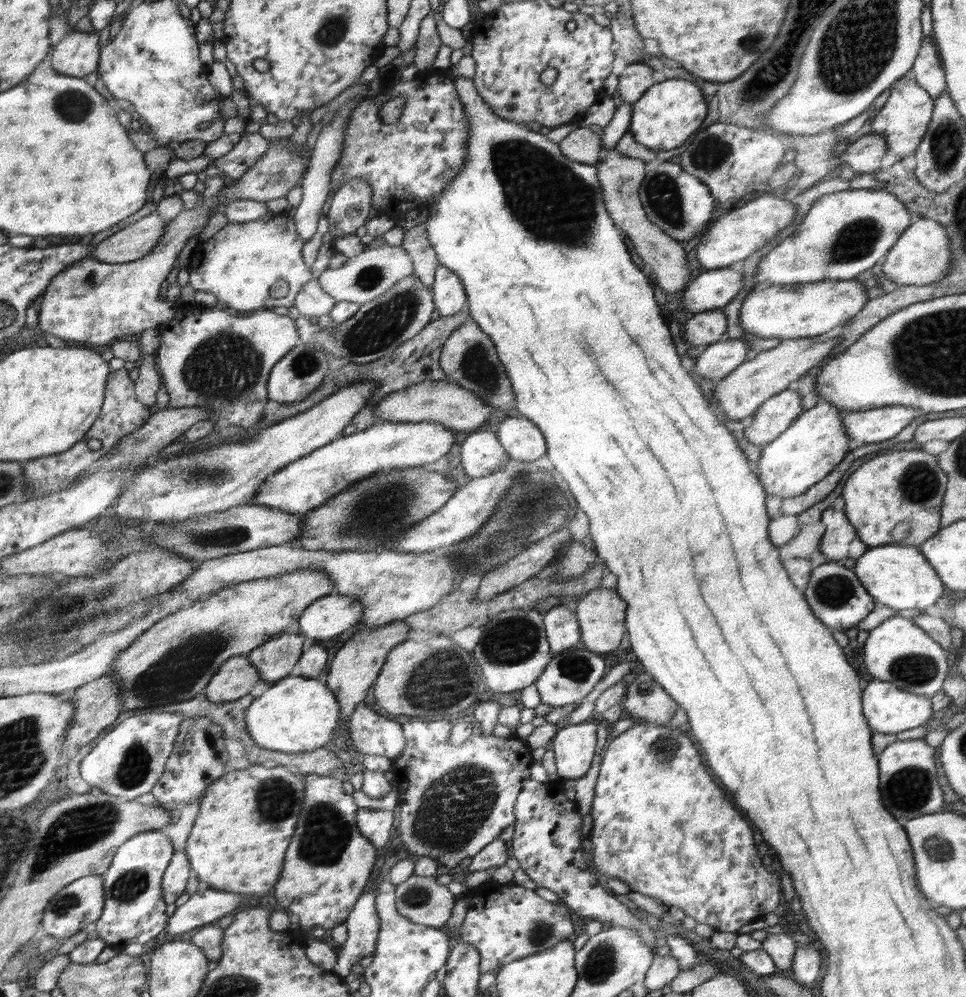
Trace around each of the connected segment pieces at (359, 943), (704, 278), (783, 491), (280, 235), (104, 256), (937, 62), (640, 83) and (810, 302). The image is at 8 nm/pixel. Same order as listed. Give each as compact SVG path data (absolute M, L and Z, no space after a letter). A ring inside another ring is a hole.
M369 886L359 897L355 909L348 915L345 923L348 929L348 939L342 944L342 951L337 954L337 963L333 973L346 977L363 958L368 958L376 950L376 939L379 938L380 922L376 911L375 896L379 886Z
M734 267L701 273L681 296L680 306L694 314L722 309L745 287L745 278Z
M820 401L812 408L802 411L792 425L781 432L774 441L764 446L756 467L758 469L756 476L764 486L764 494L772 496L771 502L777 504L786 498L804 494L810 486L824 479L844 460L844 456L848 454L848 448L854 445L850 445L850 438L846 436L846 431L842 428L843 417L844 412L841 412L838 407L828 401Z
M268 211L258 220L242 223L228 223L220 232L214 235L205 245L196 251L188 264L190 271L190 284L199 291L215 294L219 300L217 306L223 309L239 311L256 311L257 309L272 309L273 307L286 307L294 305L295 298L303 290L303 286L312 278L310 268L304 263L302 257L302 239L296 226L292 212L273 213ZM277 280L288 282L288 294L281 299L270 296L270 286Z
M160 211L145 216L123 230L104 239L93 254L96 260L124 264L136 262L155 252L167 234L169 222Z
M923 36L912 72L915 82L923 87L933 100L947 90L947 77L942 58L940 58L938 47L930 37Z
M632 63L622 70L618 80L618 92L624 102L635 103L654 86L654 70L646 64Z
M855 279L826 280L795 285L770 285L766 288L756 288L746 295L739 312L739 325L748 334L762 338L793 339L816 337L832 330L835 326L847 324L862 312L867 304L866 286Z

